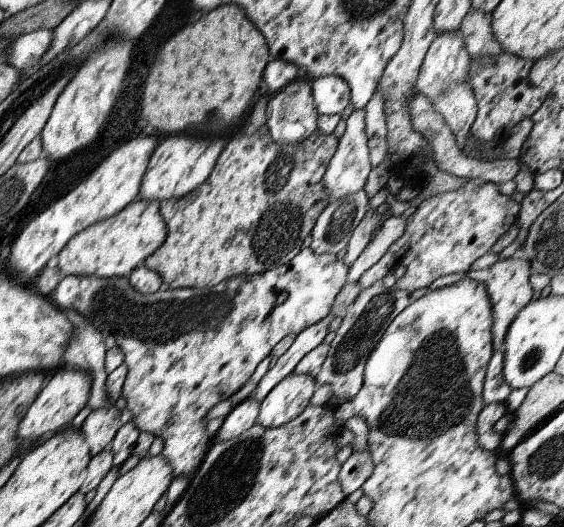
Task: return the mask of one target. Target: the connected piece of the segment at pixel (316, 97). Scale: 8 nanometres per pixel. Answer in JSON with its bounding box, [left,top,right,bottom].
[311,74,352,114]

